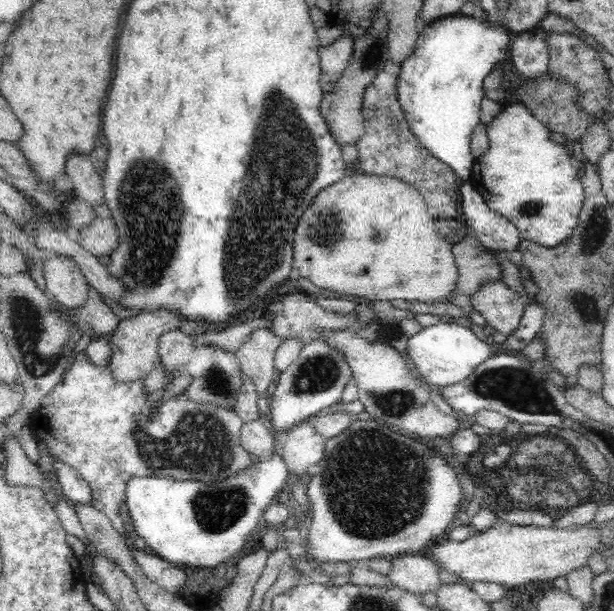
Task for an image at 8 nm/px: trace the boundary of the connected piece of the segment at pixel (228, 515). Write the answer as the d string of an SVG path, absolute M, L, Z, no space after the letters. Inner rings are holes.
M276 453L272 457L254 460L237 474L212 482L174 481L165 477L132 477L126 485L128 509L136 533L147 543L147 550L172 563L186 563L192 567L216 567L234 557L244 547L245 541L255 537L262 524L266 508L276 498L278 487L289 485L293 478L287 466Z

